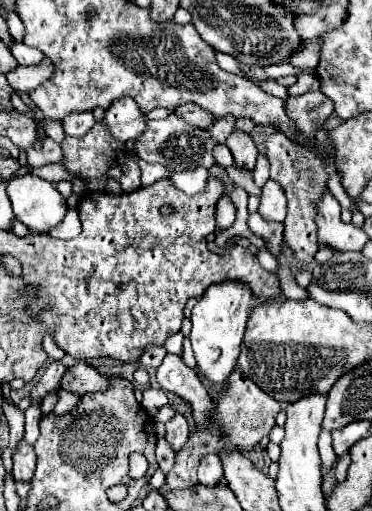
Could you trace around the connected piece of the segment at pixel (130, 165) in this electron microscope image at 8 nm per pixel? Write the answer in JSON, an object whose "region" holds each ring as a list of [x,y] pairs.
{"region":[[[97,122],[83,138],[65,136],[61,142],[61,150],[63,150],[63,166],[67,168],[69,174],[83,180],[89,192],[103,192],[109,178],[119,180],[125,192],[137,190],[141,186],[141,172],[133,158],[133,152],[127,150],[125,142],[115,142],[115,138],[107,134],[107,126],[103,126],[103,122]]]}

